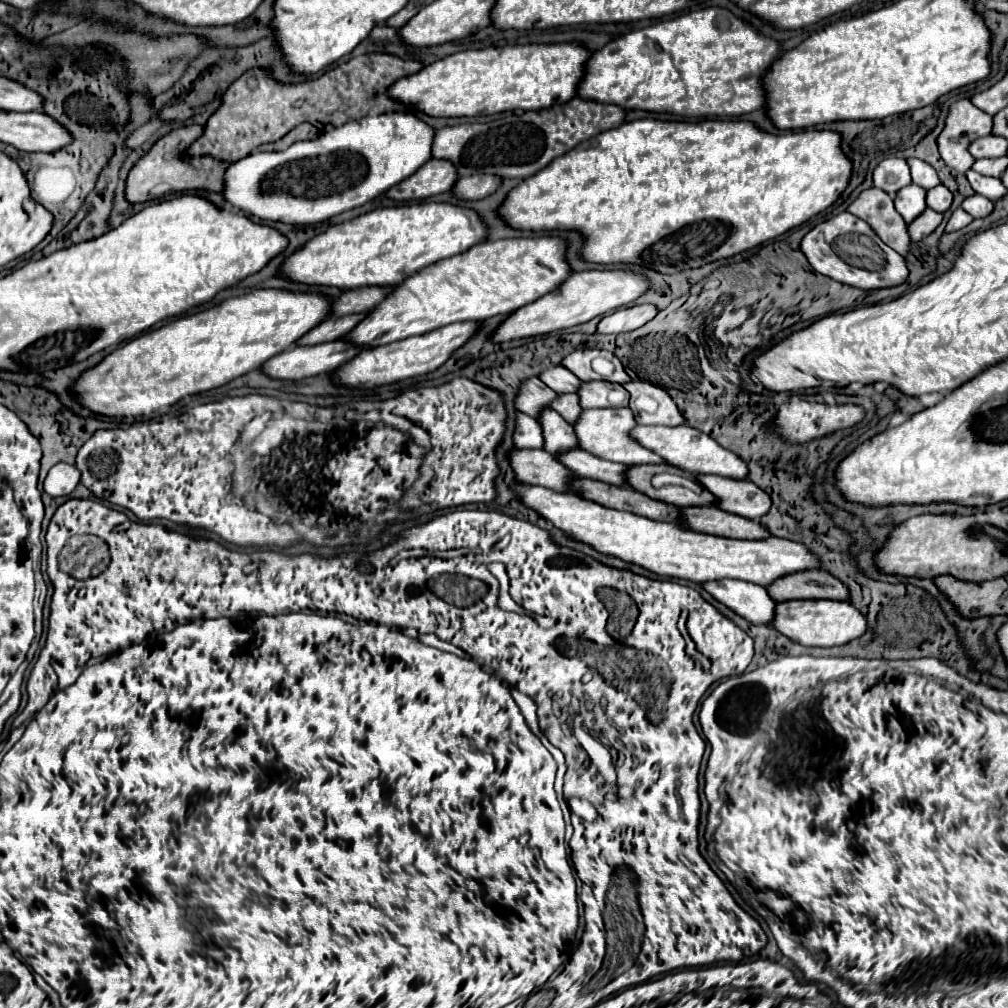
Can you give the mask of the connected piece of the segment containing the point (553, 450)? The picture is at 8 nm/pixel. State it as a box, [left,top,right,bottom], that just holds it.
[537,408,577,454]

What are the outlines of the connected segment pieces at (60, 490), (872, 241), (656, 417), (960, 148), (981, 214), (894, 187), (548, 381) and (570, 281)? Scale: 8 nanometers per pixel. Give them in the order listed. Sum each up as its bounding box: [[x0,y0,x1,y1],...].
[[43,464,79,498],[801,212,909,290],[623,380,685,426],[937,98,993,172],[961,194,993,218],[873,158,911,196],[539,366,581,394],[491,270,649,344]]

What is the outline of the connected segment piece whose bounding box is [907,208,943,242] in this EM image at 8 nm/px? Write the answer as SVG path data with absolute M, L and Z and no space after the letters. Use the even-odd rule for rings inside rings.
M925 210L923 214L919 214L919 218L915 218L909 226L907 226L907 232L909 232L909 238L911 242L919 242L923 238L927 238L939 224L941 224L941 214L935 212L935 210Z

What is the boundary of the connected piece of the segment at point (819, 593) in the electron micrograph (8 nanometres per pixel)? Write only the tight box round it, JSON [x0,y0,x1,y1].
[765,570,849,602]

